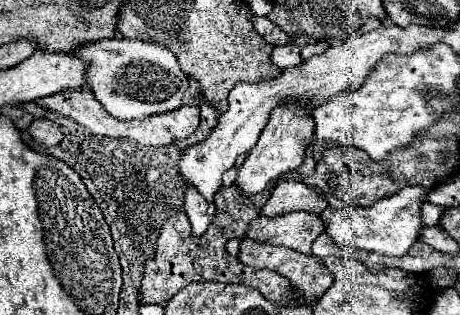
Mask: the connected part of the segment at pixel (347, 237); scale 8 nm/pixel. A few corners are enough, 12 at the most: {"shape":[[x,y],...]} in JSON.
{"shape":[[423,188],[371,206],[325,208],[337,246],[405,256],[419,238]]}

